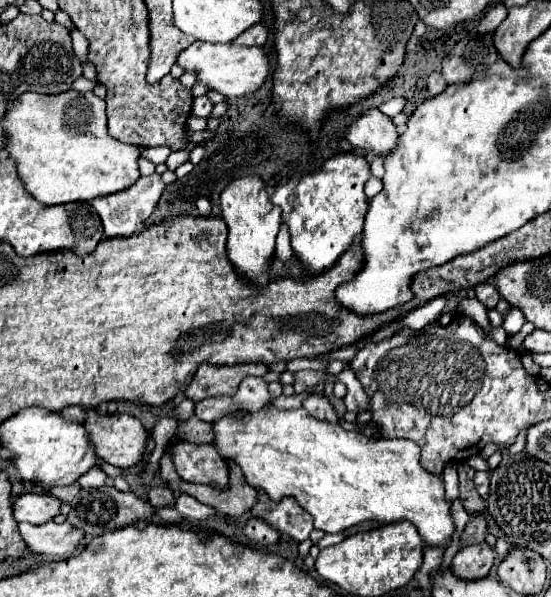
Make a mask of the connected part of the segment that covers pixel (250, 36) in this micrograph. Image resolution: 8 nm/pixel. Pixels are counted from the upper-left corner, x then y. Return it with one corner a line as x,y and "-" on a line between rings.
255,24
251,26
247,32
239,34
233,44
239,44
239,46
263,46
267,42
267,28
263,24

